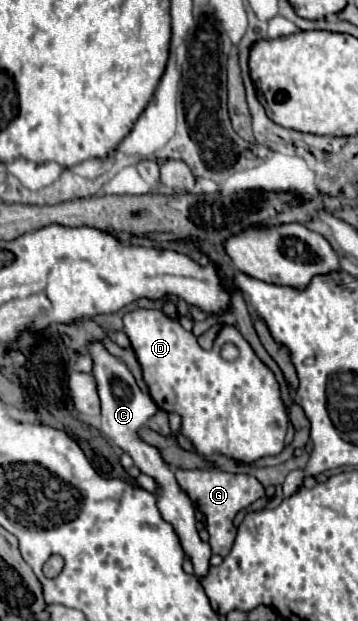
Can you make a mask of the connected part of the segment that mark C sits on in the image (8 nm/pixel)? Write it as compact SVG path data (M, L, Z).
M95 342L89 346L89 354L95 362L95 368L93 368L93 376L97 378L97 386L99 386L99 398L101 398L101 434L105 438L109 438L119 450L127 452L135 466L151 476L157 484L157 506L163 514L163 518L167 522L173 522L173 528L177 530L179 538L181 538L181 546L185 550L185 554L191 558L193 562L193 568L195 568L195 576L201 576L205 574L205 570L209 568L209 558L211 558L211 550L205 542L201 542L197 530L195 530L195 506L191 502L191 498L187 496L187 492L177 484L175 480L175 474L173 474L173 468L163 460L159 448L143 442L139 438L139 430L147 424L147 420L157 412L157 406L155 402L151 400L151 396L143 396L141 388L137 386L133 374L129 372L129 368L119 360L115 358L113 354L109 354L105 350L105 346L101 342Z

